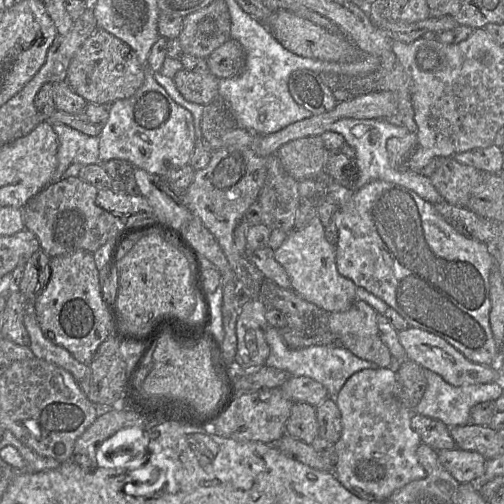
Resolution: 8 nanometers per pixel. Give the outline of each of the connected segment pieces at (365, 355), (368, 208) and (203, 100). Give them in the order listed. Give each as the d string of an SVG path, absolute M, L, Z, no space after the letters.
M356 300L348 310L329 314L329 331L339 339L342 347L357 357L374 363L378 368L396 366L388 347L380 337L377 315L369 304Z
M382 180L372 181L356 190L347 204L339 208L339 212L336 215L336 225L339 231L338 243L336 245L336 265L342 276L353 281L357 287L367 290L386 302L390 308L397 311L406 320L410 327L425 330L443 338L468 360L480 365L495 366L497 364L500 349L494 340L490 327L491 301L489 277L494 266L494 258L487 244L467 238L459 233L440 216L432 203L424 200L412 190Z
M183 68L172 79L180 94L188 102L207 105L219 97L220 79L211 72L200 74Z

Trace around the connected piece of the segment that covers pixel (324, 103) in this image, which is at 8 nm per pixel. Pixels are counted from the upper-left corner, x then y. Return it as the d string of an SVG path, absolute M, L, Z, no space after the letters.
M311 70L293 71L289 76L287 86L294 101L313 115L329 112L338 103L333 92L321 80L319 74Z

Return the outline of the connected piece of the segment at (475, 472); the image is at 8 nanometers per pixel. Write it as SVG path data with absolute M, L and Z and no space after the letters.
M455 447L438 452L442 466L461 483L479 483L486 470L487 459L475 451Z

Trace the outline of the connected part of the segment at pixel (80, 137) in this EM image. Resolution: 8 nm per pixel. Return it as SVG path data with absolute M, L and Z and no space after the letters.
M54 124L53 130L58 137L58 164L52 182L61 180L73 163L82 166L100 163L99 136L88 136L64 124Z

